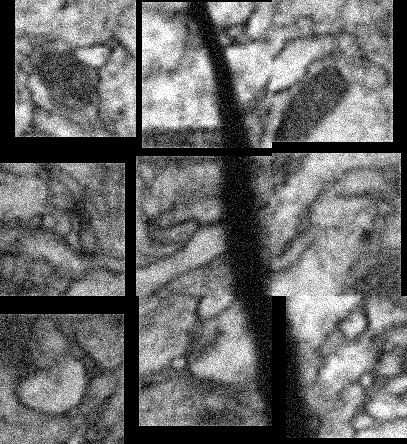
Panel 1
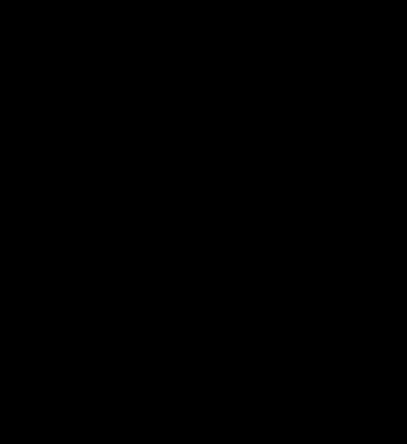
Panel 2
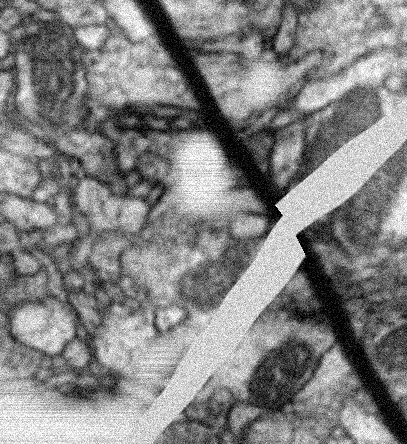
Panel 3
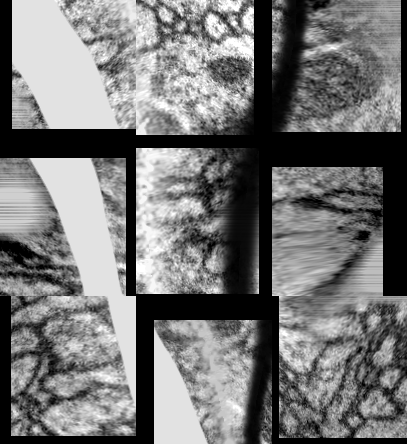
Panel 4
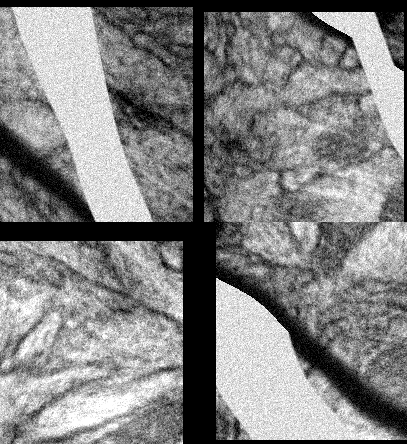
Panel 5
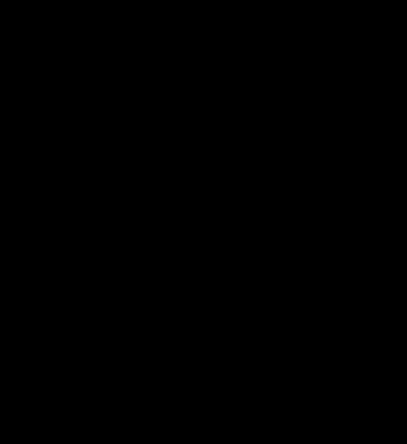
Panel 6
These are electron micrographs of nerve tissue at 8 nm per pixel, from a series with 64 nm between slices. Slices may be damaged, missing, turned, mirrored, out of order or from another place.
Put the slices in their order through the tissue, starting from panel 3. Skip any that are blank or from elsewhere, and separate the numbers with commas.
3, 5, 1, 4

